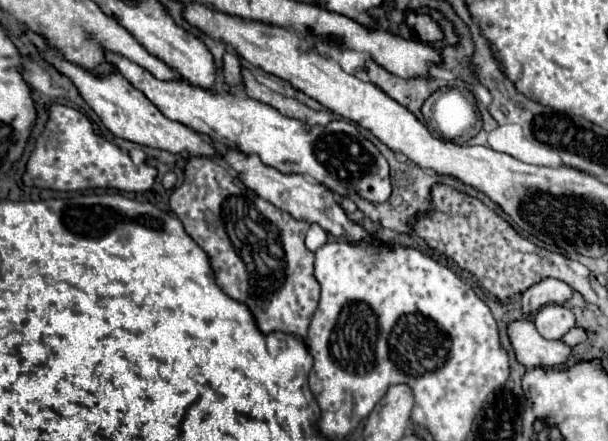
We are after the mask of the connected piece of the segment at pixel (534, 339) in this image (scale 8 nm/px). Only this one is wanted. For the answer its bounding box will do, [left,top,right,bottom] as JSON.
[508,318,570,368]

